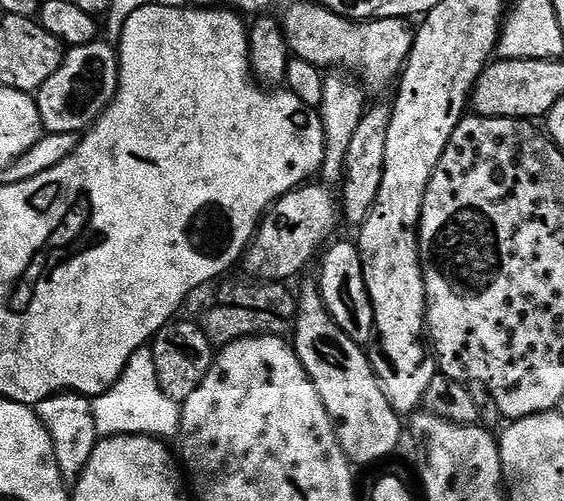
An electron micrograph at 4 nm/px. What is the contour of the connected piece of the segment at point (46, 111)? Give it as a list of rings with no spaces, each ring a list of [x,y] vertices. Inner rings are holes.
[[[96,41],[70,48],[64,54],[63,63],[57,73],[53,73],[53,77],[49,77],[49,81],[45,81],[45,85],[37,92],[44,132],[86,132],[103,114],[103,110],[115,100],[118,87],[119,56],[110,42]]]

